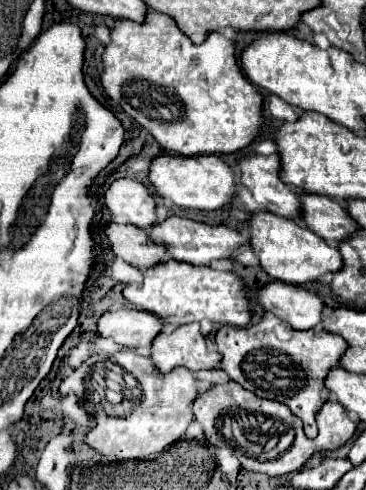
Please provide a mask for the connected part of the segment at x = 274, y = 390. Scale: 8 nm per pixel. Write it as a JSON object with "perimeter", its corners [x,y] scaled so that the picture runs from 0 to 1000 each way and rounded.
{"perimeter":[[[730,641],[708,661],[669,669],[609,665],[593,678],[593,706],[609,727],[604,751],[637,780],[708,812],[784,824],[790,837],[833,861],[833,886],[844,894],[866,890],[861,845],[904,812],[904,800],[888,788],[893,759],[926,747],[932,727],[954,710],[932,686],[904,682],[888,669],[806,673],[784,657]]]}

